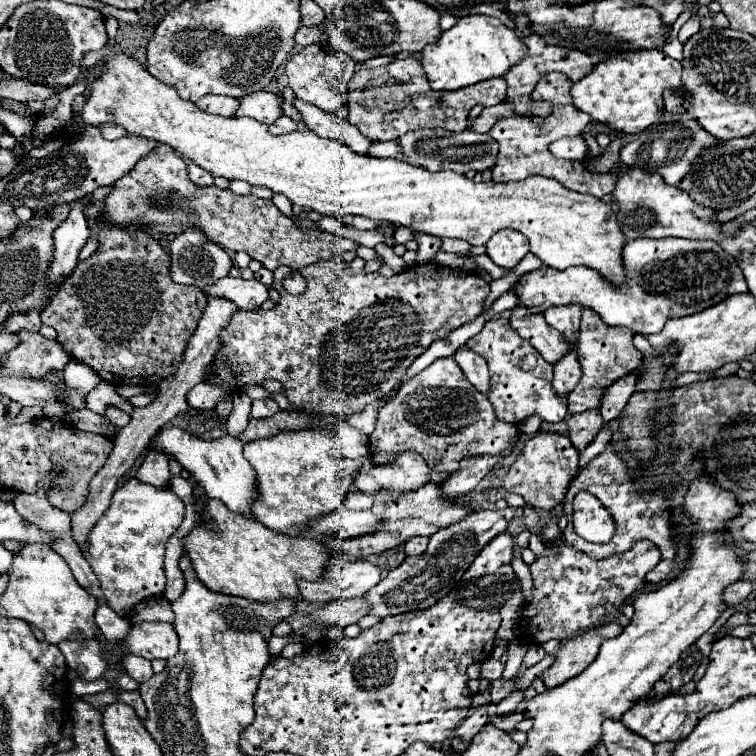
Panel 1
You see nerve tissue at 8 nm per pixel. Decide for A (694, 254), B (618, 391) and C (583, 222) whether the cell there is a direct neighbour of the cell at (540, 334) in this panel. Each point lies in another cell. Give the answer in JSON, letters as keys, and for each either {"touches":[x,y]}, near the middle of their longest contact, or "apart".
{"A":{"touches":[525,306]},"B":"apart","C":"apart"}

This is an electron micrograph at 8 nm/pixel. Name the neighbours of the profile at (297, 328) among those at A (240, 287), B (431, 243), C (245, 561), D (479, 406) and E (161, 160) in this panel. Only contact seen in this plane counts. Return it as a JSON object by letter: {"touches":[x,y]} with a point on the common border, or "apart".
{"A":{"touches":[250,310]},"B":{"touches":[423,264]},"C":"apart","D":{"touches":[395,391]},"E":{"touches":[318,260]}}

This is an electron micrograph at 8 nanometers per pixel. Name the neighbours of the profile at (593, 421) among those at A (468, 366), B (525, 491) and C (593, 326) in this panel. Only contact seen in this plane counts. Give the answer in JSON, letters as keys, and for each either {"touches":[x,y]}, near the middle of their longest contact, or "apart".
{"A":"apart","B":{"touches":[572,442]},"C":{"touches":[585,410]}}

